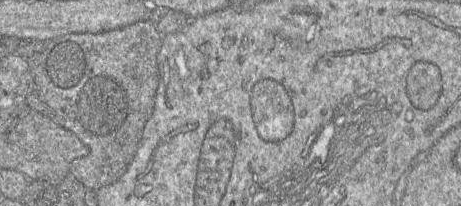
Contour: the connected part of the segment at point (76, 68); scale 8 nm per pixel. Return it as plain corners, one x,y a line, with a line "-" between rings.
153,20
141,21
132,25
104,31
100,33
71,33
54,38
44,45
44,50
29,58
29,71
35,81
35,93
52,110
52,120
61,127
73,132
88,148
89,153
84,157
75,159
70,166
70,172
90,190
98,190
117,181
127,170
139,145
144,127
149,120
155,102
159,85
159,69
157,57
161,48
163,36
160,34

